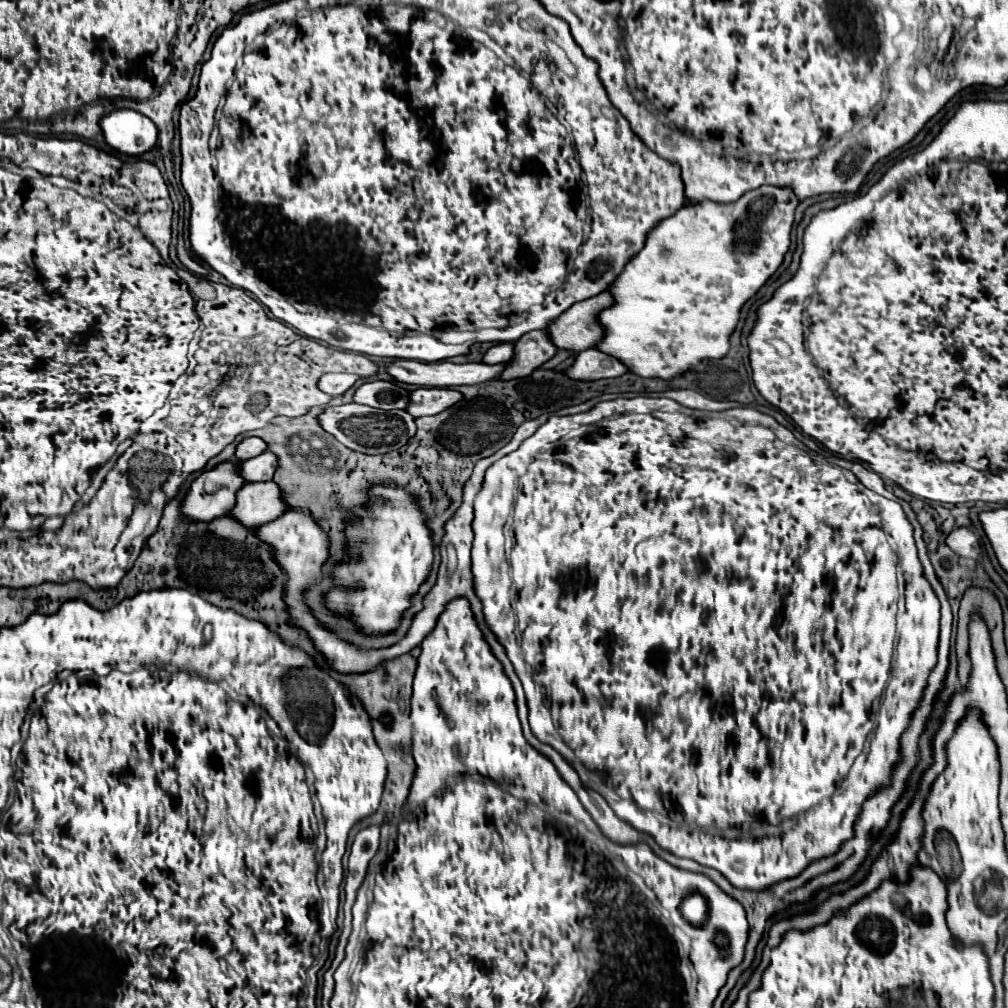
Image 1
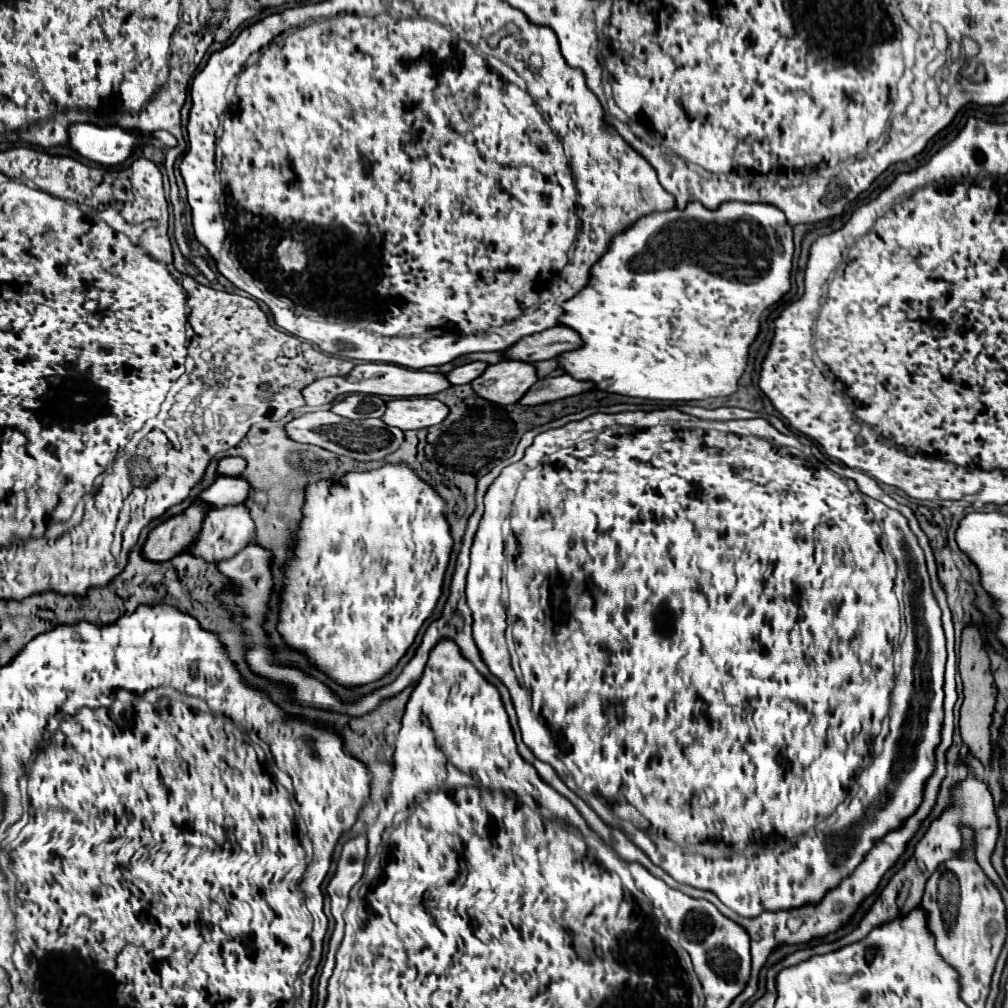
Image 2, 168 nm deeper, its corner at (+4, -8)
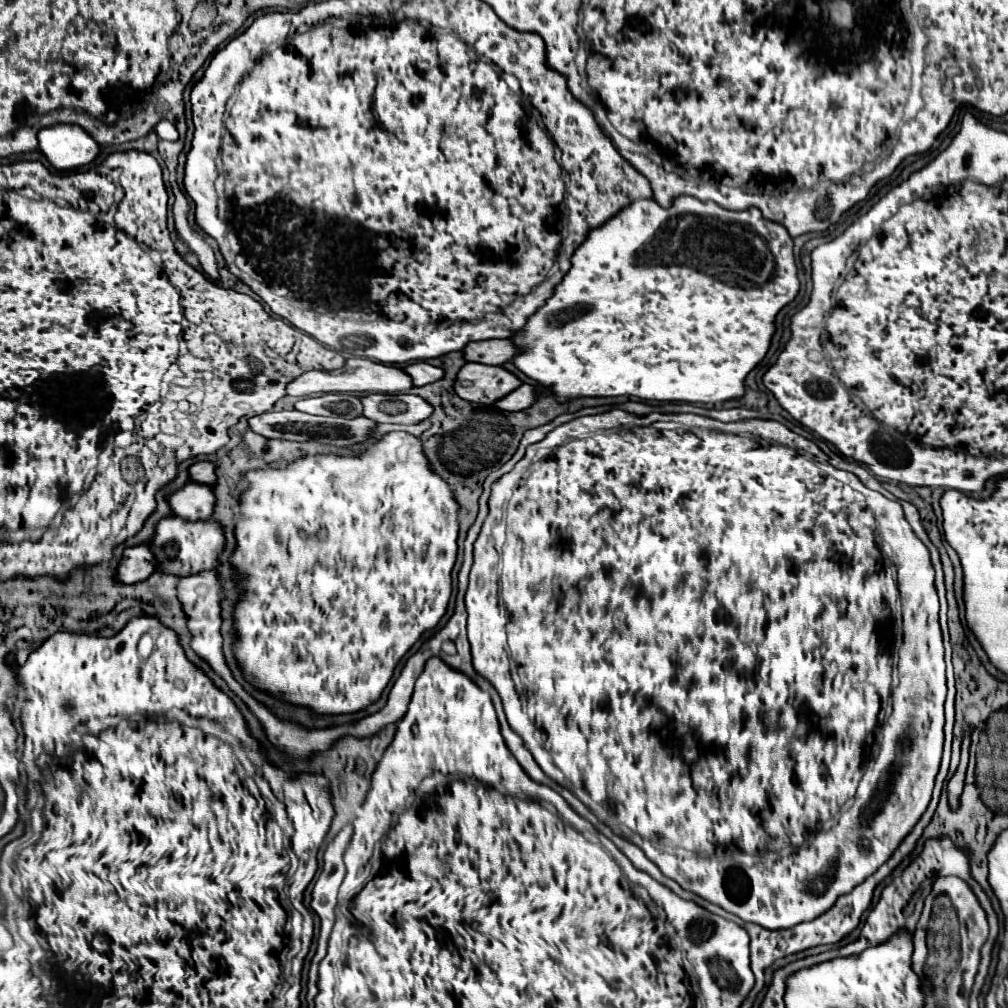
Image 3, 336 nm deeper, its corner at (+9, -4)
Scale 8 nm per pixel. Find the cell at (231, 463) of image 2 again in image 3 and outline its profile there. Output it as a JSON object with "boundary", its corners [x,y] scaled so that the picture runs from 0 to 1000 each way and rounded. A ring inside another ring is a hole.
{"boundary":[[[193,458],[188,462],[188,472],[191,478],[209,482],[209,478],[213,478],[213,462],[209,458]]]}

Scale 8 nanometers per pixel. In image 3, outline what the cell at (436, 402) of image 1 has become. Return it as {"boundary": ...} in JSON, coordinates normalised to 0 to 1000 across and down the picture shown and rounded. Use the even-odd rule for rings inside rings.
{"boundary":[[[364,391],[358,393],[360,413],[372,419],[414,421],[428,413],[430,405],[410,391]]]}

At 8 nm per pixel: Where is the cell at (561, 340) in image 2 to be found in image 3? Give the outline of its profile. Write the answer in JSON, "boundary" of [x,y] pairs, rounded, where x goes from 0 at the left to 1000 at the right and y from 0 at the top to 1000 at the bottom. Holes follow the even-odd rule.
{"boundary":[[[505,335],[503,337],[475,337],[475,339],[465,339],[459,345],[459,351],[463,359],[497,363],[513,351],[513,345],[509,343]]]}

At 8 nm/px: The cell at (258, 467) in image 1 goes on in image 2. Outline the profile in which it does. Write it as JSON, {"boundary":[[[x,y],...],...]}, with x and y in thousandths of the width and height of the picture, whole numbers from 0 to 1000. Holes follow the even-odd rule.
{"boundary":[[[216,472],[208,484],[204,484],[196,494],[206,498],[208,504],[218,504],[226,500],[238,500],[246,494],[250,482],[240,472]]]}

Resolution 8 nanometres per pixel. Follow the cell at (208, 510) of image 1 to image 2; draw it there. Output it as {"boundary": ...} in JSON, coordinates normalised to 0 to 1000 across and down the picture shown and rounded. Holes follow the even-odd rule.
{"boundary":[[[192,496],[183,508],[169,512],[159,522],[155,522],[143,540],[143,554],[151,558],[163,558],[185,546],[200,526],[206,500]]]}

